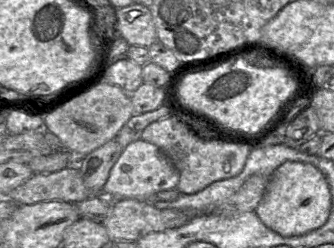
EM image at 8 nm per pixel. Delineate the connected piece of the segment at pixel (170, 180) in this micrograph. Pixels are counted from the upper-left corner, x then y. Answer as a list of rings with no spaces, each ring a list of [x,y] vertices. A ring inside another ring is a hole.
[[[138,139],[128,144],[110,170],[102,194],[109,199],[150,201],[157,192],[176,189],[180,173],[169,157],[156,145]]]

